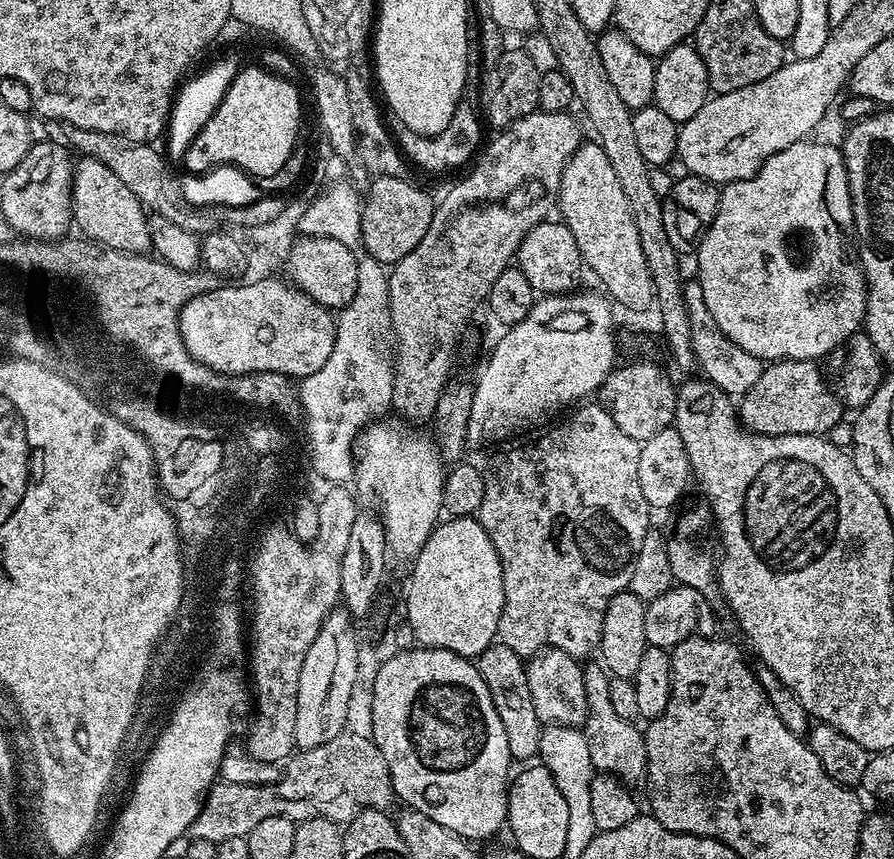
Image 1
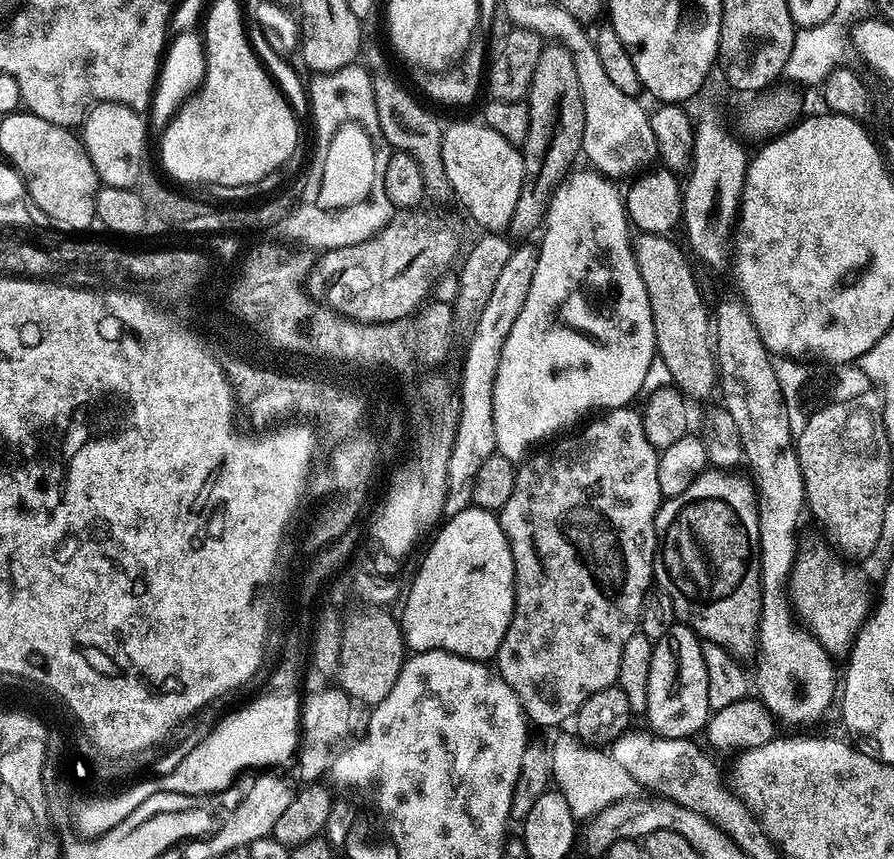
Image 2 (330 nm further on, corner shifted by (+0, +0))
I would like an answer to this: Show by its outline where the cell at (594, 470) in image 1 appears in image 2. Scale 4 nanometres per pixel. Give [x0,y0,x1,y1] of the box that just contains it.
[494,406,662,728]

